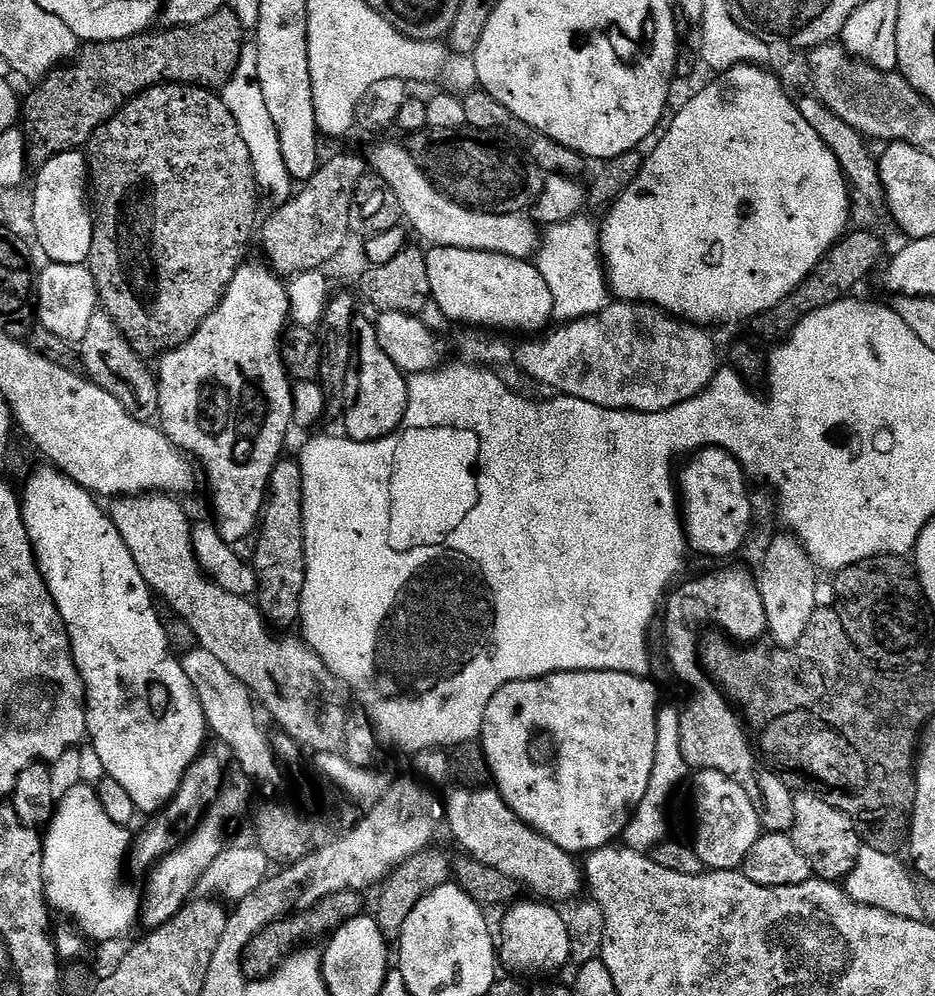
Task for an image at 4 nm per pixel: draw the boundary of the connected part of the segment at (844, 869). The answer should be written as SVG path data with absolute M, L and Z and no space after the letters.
M797 791L792 801L794 802L794 820L790 835L794 846L798 846L802 858L810 862L813 877L833 882L847 880L858 862L858 854L862 847L856 822L842 810L830 806L830 802L826 802L813 791Z

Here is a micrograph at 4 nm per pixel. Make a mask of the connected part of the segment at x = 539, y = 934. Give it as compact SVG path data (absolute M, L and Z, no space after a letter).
M522 900L513 903L507 912L502 930L498 932L498 960L501 967L507 968L507 973L522 978L542 972L558 970L571 961L570 936L567 919L553 905L540 900Z

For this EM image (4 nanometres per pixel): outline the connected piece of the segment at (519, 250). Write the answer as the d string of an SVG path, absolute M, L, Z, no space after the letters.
M403 143L378 145L372 152L372 160L370 156L370 168L375 175L386 178L390 190L394 190L398 197L403 219L415 235L417 232L422 239L429 240L429 245L437 248L497 252L519 260L532 260L540 250L542 232L531 215L518 212L476 212L472 208L464 208L454 203L417 166L411 152Z

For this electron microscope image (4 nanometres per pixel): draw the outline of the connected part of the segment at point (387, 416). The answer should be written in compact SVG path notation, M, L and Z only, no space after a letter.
M357 318L352 327L352 361L344 387L344 428L347 439L365 444L381 440L400 427L408 405L408 376L390 362L382 342L378 342L376 325L371 319Z

